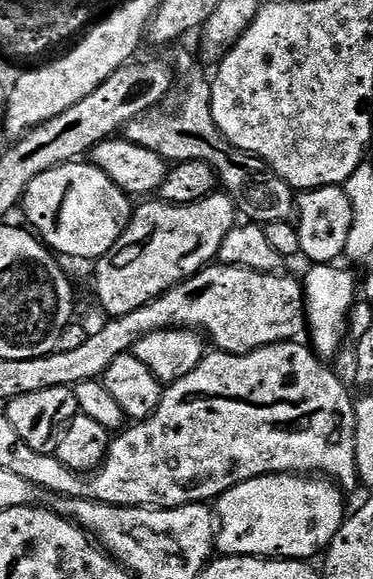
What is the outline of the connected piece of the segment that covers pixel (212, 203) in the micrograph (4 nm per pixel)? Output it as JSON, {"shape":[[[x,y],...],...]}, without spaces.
{"shape":[[[216,193],[193,205],[151,202],[155,201],[134,208],[125,242],[98,264],[99,299],[108,316],[133,313],[178,283],[191,279],[204,267],[212,266],[225,237],[237,225],[237,206],[226,193]]]}

